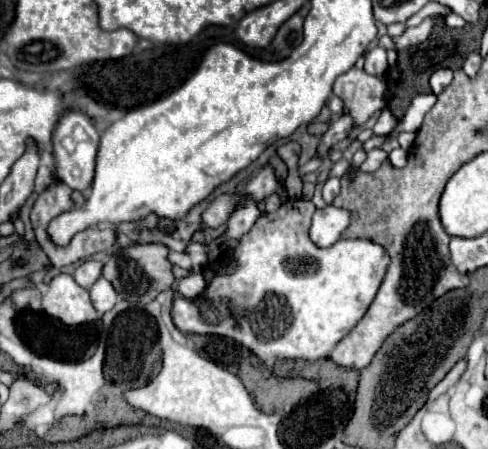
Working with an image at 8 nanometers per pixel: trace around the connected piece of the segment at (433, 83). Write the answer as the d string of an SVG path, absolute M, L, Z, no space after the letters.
M436 71L430 77L430 87L436 95L440 95L444 91L444 87L448 87L452 83L452 71Z

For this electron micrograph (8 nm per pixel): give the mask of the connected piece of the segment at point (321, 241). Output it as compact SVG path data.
M334 205L316 209L316 213L312 215L312 225L308 233L310 241L316 247L330 247L342 237L348 223L350 223L350 215L344 209L338 209Z

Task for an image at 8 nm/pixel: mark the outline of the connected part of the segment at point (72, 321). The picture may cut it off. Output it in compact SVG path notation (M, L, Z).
M64 273L52 277L40 301L44 311L50 317L62 321L64 325L82 325L98 319L98 313L92 307L88 291Z

